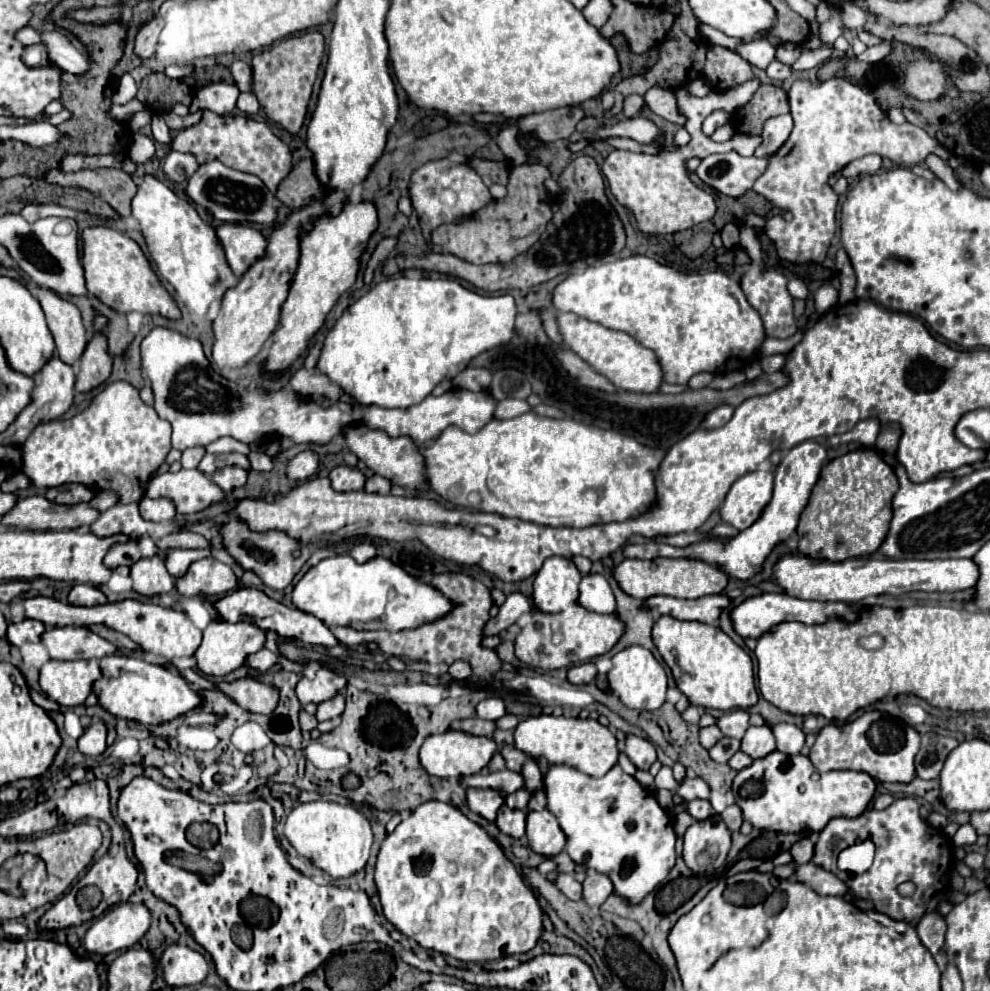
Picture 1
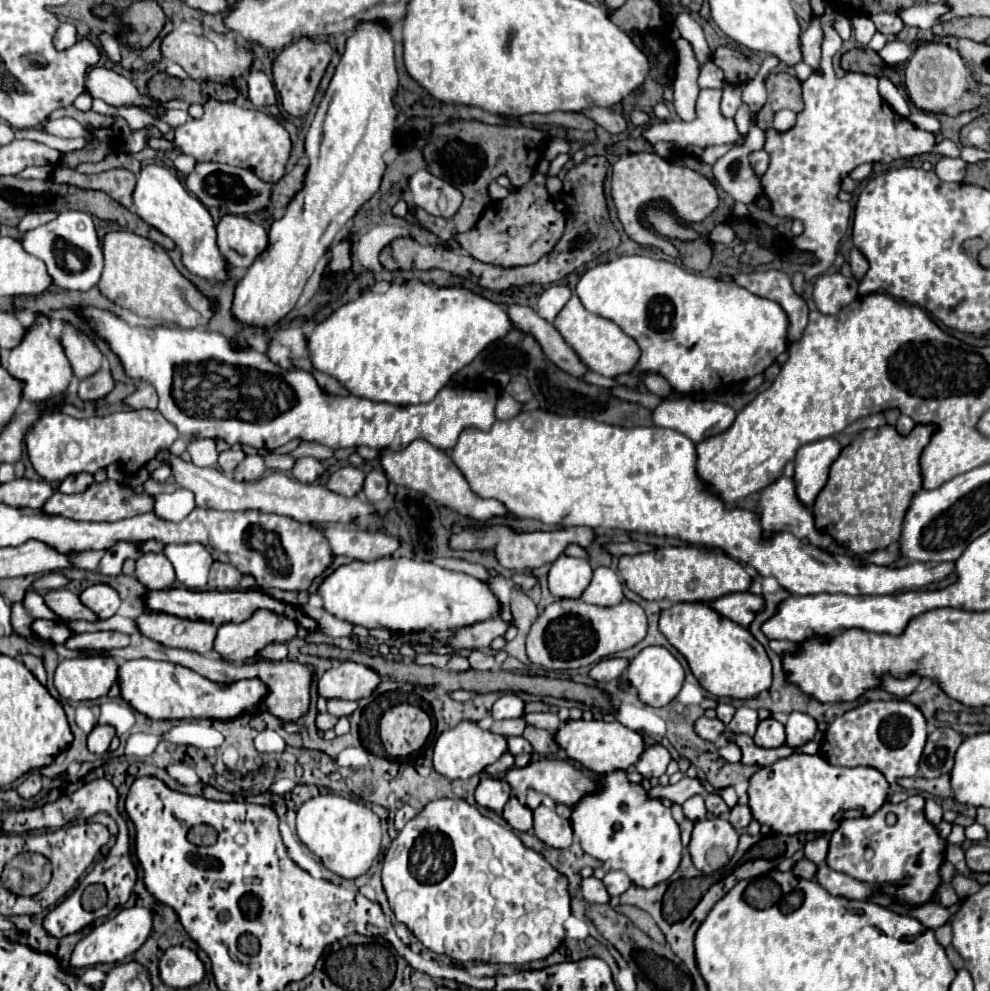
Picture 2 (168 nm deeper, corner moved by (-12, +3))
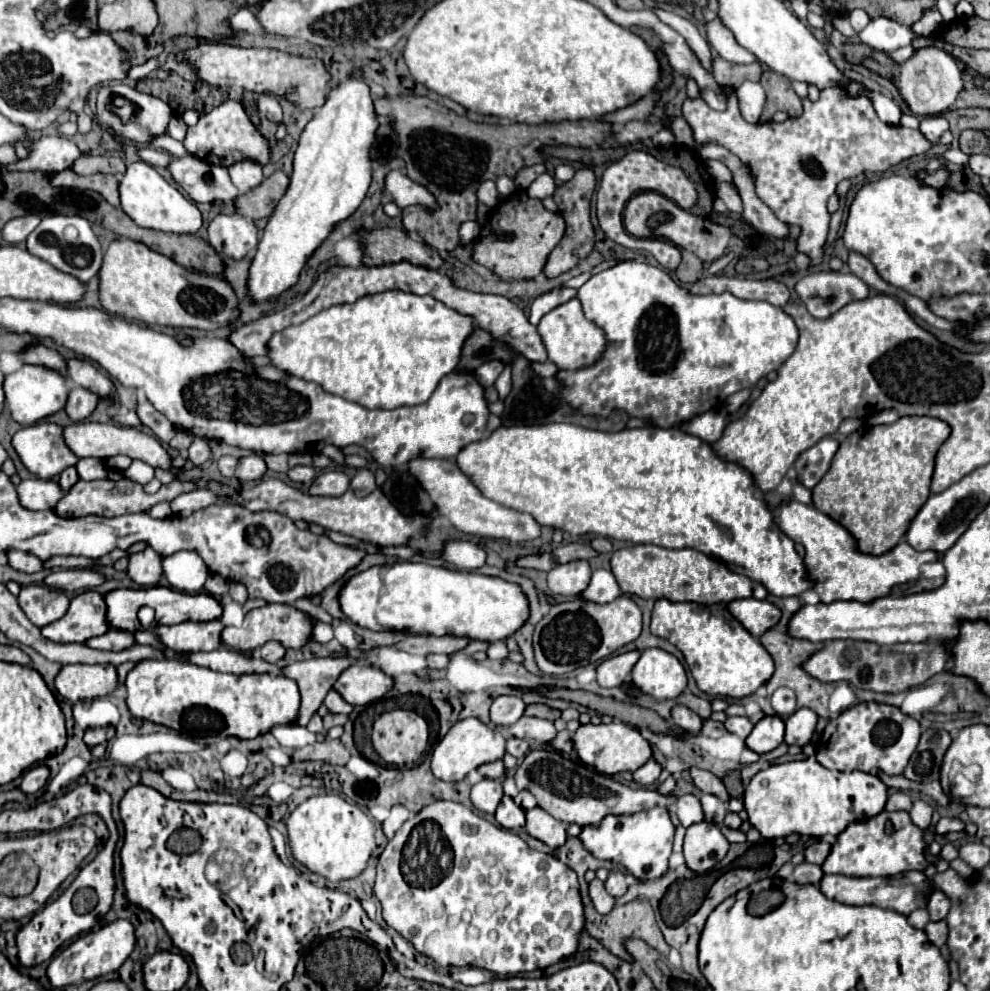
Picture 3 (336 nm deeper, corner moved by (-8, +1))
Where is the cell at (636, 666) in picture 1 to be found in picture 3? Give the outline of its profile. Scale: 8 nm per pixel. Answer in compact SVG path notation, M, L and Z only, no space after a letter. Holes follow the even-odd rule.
M645 649L631 677L643 693L657 699L677 699L687 687L683 665L663 649Z

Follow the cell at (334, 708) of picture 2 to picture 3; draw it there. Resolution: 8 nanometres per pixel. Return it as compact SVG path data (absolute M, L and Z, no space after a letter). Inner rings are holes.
M331 689L331 691L327 693L327 697L325 697L325 707L327 707L331 713L345 713L345 715L349 715L349 713L353 711L353 707L351 707L335 689Z

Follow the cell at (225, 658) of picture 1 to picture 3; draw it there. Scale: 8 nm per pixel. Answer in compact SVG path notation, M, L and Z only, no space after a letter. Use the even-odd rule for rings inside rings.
M269 603L261 609L253 609L245 615L245 621L241 627L225 627L223 631L223 643L245 651L253 651L261 647L267 641L279 641L283 647L291 649L301 649L305 643L311 641L311 631L313 631L313 617L305 611L295 609L293 605L281 605L281 603Z

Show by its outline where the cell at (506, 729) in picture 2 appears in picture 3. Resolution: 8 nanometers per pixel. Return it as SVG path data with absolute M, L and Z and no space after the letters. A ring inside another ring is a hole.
M521 717L515 725L511 725L511 733L513 737L525 739L531 747L545 747L557 737L553 721L537 717Z

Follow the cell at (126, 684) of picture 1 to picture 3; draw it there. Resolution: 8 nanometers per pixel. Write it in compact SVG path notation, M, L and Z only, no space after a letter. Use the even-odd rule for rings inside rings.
M147 659L139 661L127 675L125 687L127 707L135 717L165 725L191 739L211 735L255 739L277 725L293 725L299 719L299 687L285 675L233 675L197 667L189 661Z

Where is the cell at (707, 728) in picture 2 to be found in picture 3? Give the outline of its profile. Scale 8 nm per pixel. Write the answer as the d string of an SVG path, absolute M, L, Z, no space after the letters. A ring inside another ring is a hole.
M677 703L677 705L671 709L671 719L675 721L677 727L681 727L681 729L693 733L693 735L697 735L699 729L701 729L701 717L699 717L697 713L693 713L693 711L691 711L689 707L685 707L685 705L679 705L679 703Z

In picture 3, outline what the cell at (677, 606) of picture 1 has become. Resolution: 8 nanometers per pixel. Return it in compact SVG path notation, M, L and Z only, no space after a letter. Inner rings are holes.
M753 597L731 601L729 611L753 637L761 637L765 631L773 629L781 619L781 611L773 603L757 601Z

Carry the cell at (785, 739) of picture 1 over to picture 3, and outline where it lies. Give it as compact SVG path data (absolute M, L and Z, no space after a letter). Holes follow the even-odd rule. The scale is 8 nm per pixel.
M803 707L801 711L795 711L785 721L785 743L787 745L807 745L811 741L811 735L817 725L817 713Z

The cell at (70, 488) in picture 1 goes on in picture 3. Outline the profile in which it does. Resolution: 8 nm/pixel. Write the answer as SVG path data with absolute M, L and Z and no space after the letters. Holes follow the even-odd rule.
M67 467L67 469L59 475L59 485L61 485L63 491L69 491L77 481L79 481L79 475L77 475L77 469L75 469L75 467Z

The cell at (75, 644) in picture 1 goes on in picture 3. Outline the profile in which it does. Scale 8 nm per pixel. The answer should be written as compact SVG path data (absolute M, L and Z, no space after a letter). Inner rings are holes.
M109 629L105 635L93 637L85 643L91 649L105 649L105 651L125 651L135 645L135 637L129 631Z

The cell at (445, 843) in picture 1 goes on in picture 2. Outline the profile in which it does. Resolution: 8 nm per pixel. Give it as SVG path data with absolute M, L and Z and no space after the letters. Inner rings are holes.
M437 799L425 805L421 813L417 813L405 827L399 831L399 835L393 839L391 847L385 853L383 859L383 887L389 899L389 905L397 917L397 921L405 923L411 933L431 951L445 953L457 961L485 961L485 963L513 963L523 965L535 959L543 959L549 953L553 953L561 941L563 941L563 923L571 915L569 907L569 893L567 893L567 879L559 875L537 851L525 847L521 839L507 827L501 827L499 823L491 821L489 817L483 817L477 807L469 805L465 799Z

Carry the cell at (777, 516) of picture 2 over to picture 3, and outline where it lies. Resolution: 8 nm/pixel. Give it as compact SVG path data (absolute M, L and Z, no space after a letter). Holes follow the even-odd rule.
M789 501L779 509L775 517L779 529L791 537L795 543L805 547L805 569L807 579L813 581L813 591L821 597L821 603L833 601L859 601L871 603L879 597L889 595L895 585L903 585L907 581L915 581L921 575L921 565L939 561L939 553L935 551L915 551L905 539L899 545L883 555L867 555L857 551L857 541L853 535L833 521L829 515L821 513L811 505L803 505L797 501Z

